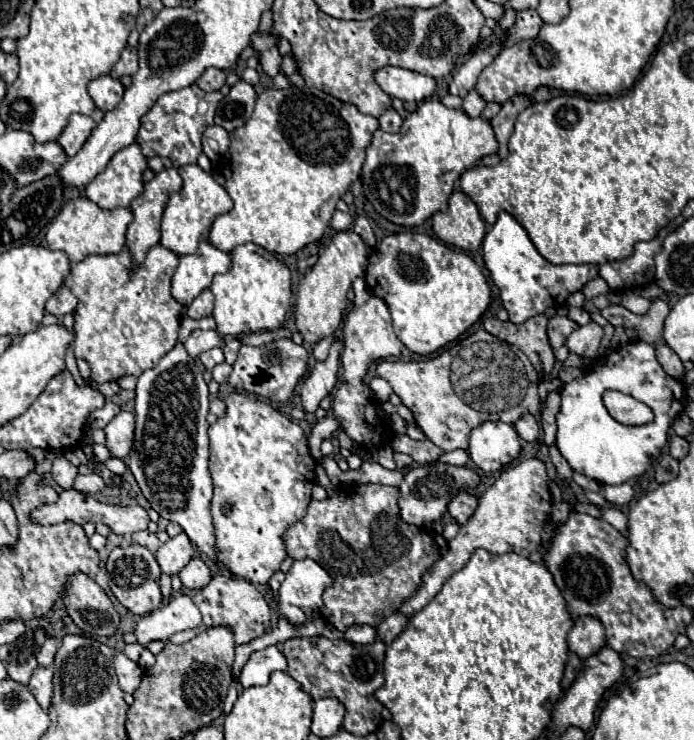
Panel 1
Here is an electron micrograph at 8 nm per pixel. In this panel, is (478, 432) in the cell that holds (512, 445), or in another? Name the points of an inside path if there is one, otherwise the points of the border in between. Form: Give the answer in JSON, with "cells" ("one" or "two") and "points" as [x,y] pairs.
{"cells":"one","points":[[484,449]]}

